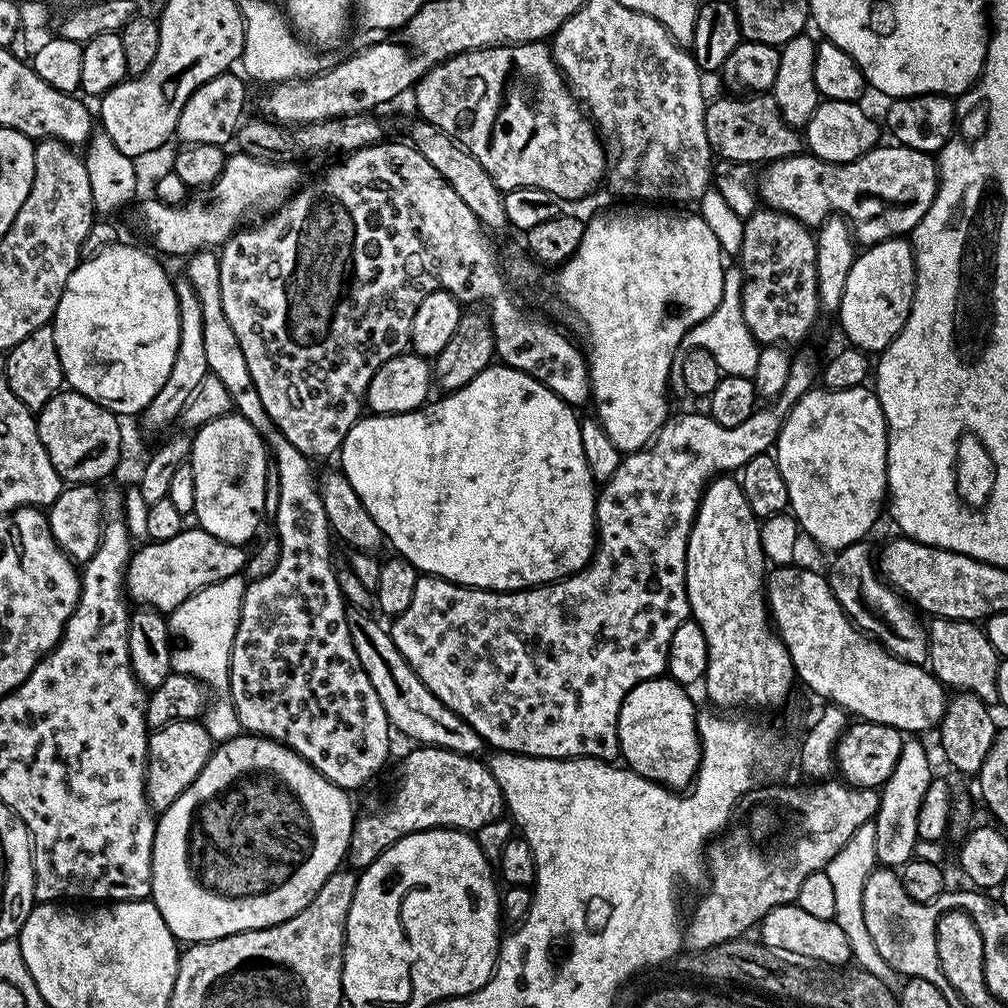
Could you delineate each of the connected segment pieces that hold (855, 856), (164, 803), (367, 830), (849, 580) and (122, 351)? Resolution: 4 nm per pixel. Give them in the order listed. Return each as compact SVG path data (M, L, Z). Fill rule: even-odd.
M875 823L861 826L854 834L854 838L850 838L850 842L846 842L846 846L842 846L842 850L838 850L836 857L828 863L826 871L834 882L834 898L838 898L835 921L838 926L842 926L842 930L846 933L846 942L850 942L852 960L862 970L874 974L874 978L892 986L897 983L898 974L890 966L890 962L886 962L886 958L882 958L882 954L878 954L870 934L864 932L864 919L862 918L862 890L866 886L866 878L878 866L876 843L874 842L875 829Z
M200 720L170 722L170 726L155 729L148 737L148 761L144 771L144 790L148 794L148 803L157 813L167 810L174 798L198 778L202 766L212 756L214 741Z
M431 746L413 749L400 768L400 781L392 801L377 812L355 817L346 857L353 869L369 868L394 842L415 832L425 832L427 828L459 828L461 832L475 834L492 820L501 819L506 808L504 795L483 759Z
M867 543L851 544L848 548L841 548L839 552L831 557L832 565L826 568L828 585L838 598L842 610L852 620L852 623L867 634L875 643L882 645L893 656L900 660L905 660L911 664L921 666L928 664L928 629L925 621L918 615L917 609L909 604L895 588L889 586L882 579L877 565L874 563L874 552L867 548Z
M117 242L110 247L104 248L96 256L81 259L76 269L70 274L66 282L66 290L62 290L62 298L58 302L58 310L52 315L50 321L54 330L54 346L58 346L58 358L62 362L64 379L67 387L74 392L81 392L86 398L98 402L106 410L115 412L117 417L124 416L139 417L145 406L152 401L154 394L162 390L167 376L170 374L170 366L174 366L174 354L178 354L178 334L180 333L180 319L178 318L178 298L176 297L176 286L173 277L168 277L168 272L151 256L151 251L143 252L132 244Z

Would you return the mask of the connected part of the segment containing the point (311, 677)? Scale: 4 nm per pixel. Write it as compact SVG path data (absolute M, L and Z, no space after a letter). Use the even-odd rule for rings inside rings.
M212 250L193 252L187 257L186 263L186 279L194 286L194 294L198 294L198 306L202 306L202 339L208 371L218 378L218 382L222 382L227 399L236 403L235 411L245 416L250 426L254 426L254 430L264 437L270 457L270 472L274 477L274 496L276 492L274 536L280 542L280 557L278 566L274 566L266 578L258 578L245 587L238 630L234 634L232 661L228 667L230 699L241 729L294 749L325 778L344 791L354 792L385 764L390 750L392 727L386 718L386 710L382 710L378 693L374 691L374 686L370 686L370 678L366 678L366 670L362 670L362 662L358 662L354 642L350 642L348 612L336 581L336 568L332 564L334 533L328 525L318 480L316 484L312 477L309 457L304 456L298 446L291 444L277 430L262 406L262 398L258 398L258 390L246 366L246 357L242 355L242 346L238 346L238 338L234 338L234 330L226 314L222 314L217 253Z

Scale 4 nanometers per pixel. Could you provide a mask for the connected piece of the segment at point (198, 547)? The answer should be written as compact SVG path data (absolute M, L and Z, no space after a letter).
M199 526L185 527L174 538L153 540L136 549L131 553L124 573L127 595L131 599L133 596L137 605L165 614L182 606L182 602L186 602L186 598L198 590L231 576L241 575L249 558L249 553L241 545L222 542Z

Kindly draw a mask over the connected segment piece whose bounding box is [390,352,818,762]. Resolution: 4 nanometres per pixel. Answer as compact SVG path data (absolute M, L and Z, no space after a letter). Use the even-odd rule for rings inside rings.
M800 352L791 357L790 378L786 378L786 386L782 386L780 395L775 397L776 408L757 407L756 411L739 426L718 426L712 416L703 416L691 410L685 410L681 416L669 415L664 425L656 432L656 438L647 448L639 448L637 452L627 453L621 459L618 470L602 485L596 497L596 526L598 529L598 547L592 557L591 564L573 576L542 584L534 588L526 588L519 592L492 592L488 588L465 588L463 584L451 584L440 576L421 575L414 586L414 599L410 606L402 610L391 621L390 631L394 646L406 658L406 662L418 674L421 682L434 693L454 714L458 714L468 725L480 735L485 745L493 744L493 749L501 752L514 752L522 756L549 756L555 760L567 760L578 756L591 756L594 760L612 762L620 756L618 742L618 714L622 710L622 702L634 686L647 680L654 680L665 675L668 666L670 638L674 638L674 630L682 622L690 619L688 611L688 595L686 594L686 546L690 538L692 523L696 520L696 511L700 505L700 495L713 477L735 473L743 468L750 458L768 452L780 436L788 411L798 403L807 392L811 392L818 380L818 364L808 352Z

